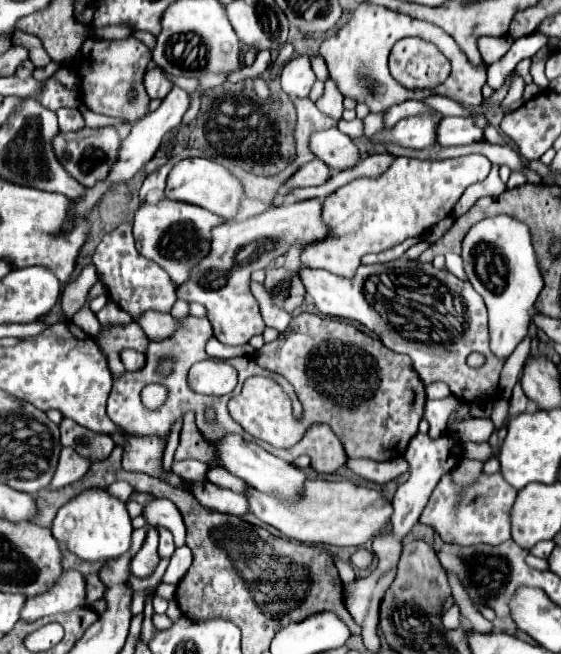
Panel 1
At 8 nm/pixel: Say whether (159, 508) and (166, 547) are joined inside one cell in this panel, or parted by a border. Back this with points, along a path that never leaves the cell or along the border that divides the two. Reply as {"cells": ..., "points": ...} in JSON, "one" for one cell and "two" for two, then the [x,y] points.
{"cells":"two","points":[[155,526],[162,526],[168,529],[168,531],[170,531],[170,533],[172,533],[172,535],[174,536],[174,545],[176,545],[177,548]]}

